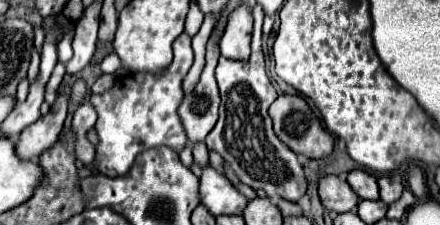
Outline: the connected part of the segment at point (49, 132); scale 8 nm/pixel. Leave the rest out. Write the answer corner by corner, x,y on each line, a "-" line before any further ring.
58,93
50,111
46,115
42,115
42,119
38,119
30,127
26,127
26,131
22,131
22,135
18,137
18,143
16,143
18,155
22,159
36,159
54,141
58,141
58,135
64,127
64,119
68,113
68,103
70,103
68,95

